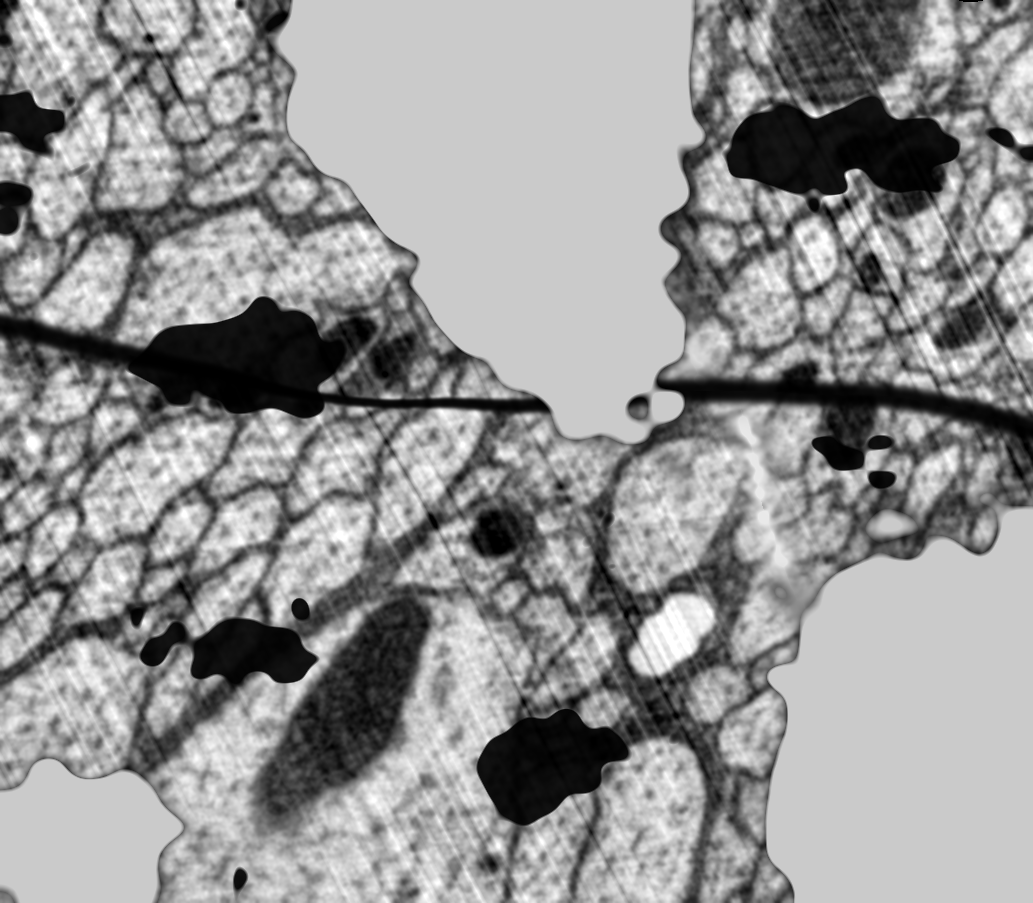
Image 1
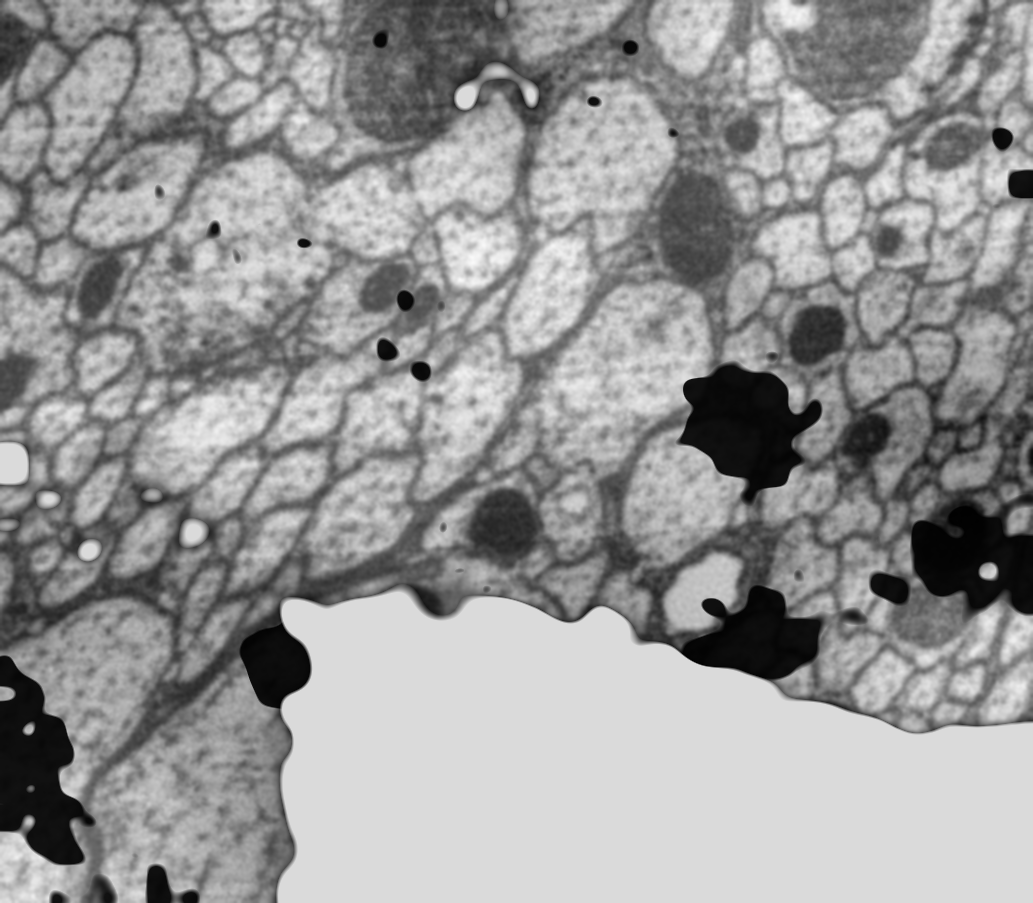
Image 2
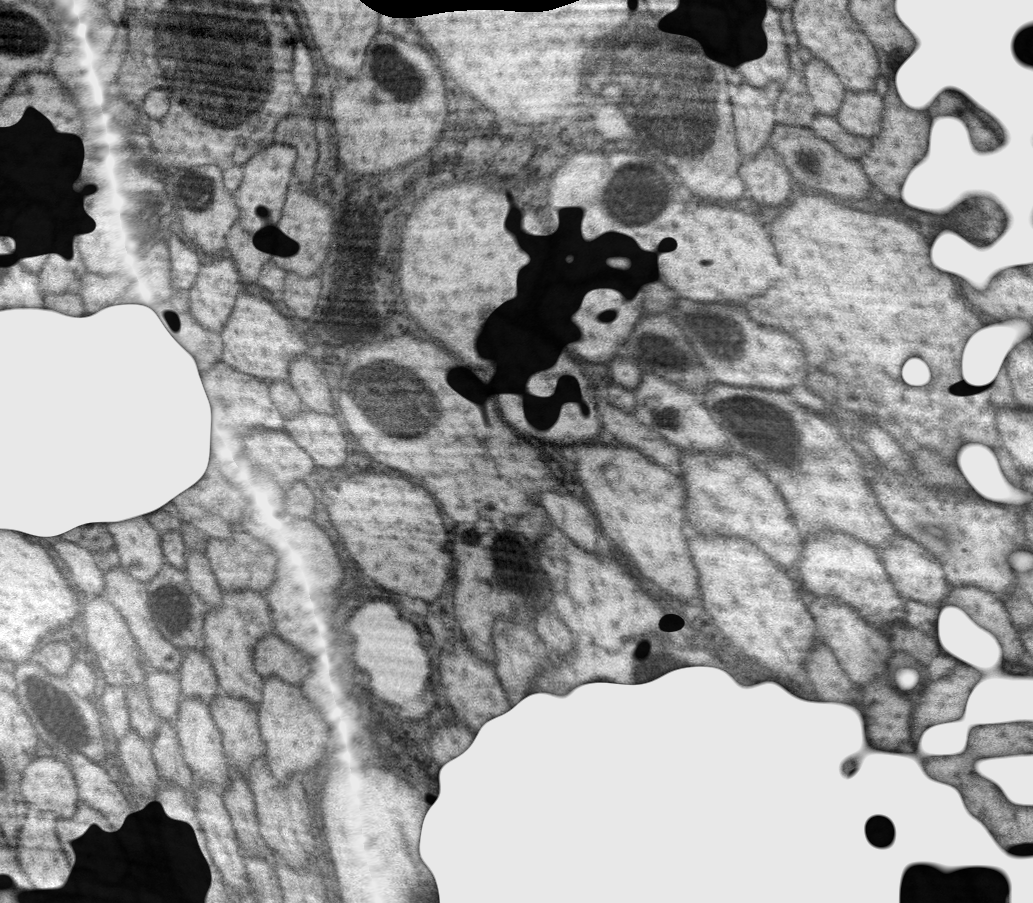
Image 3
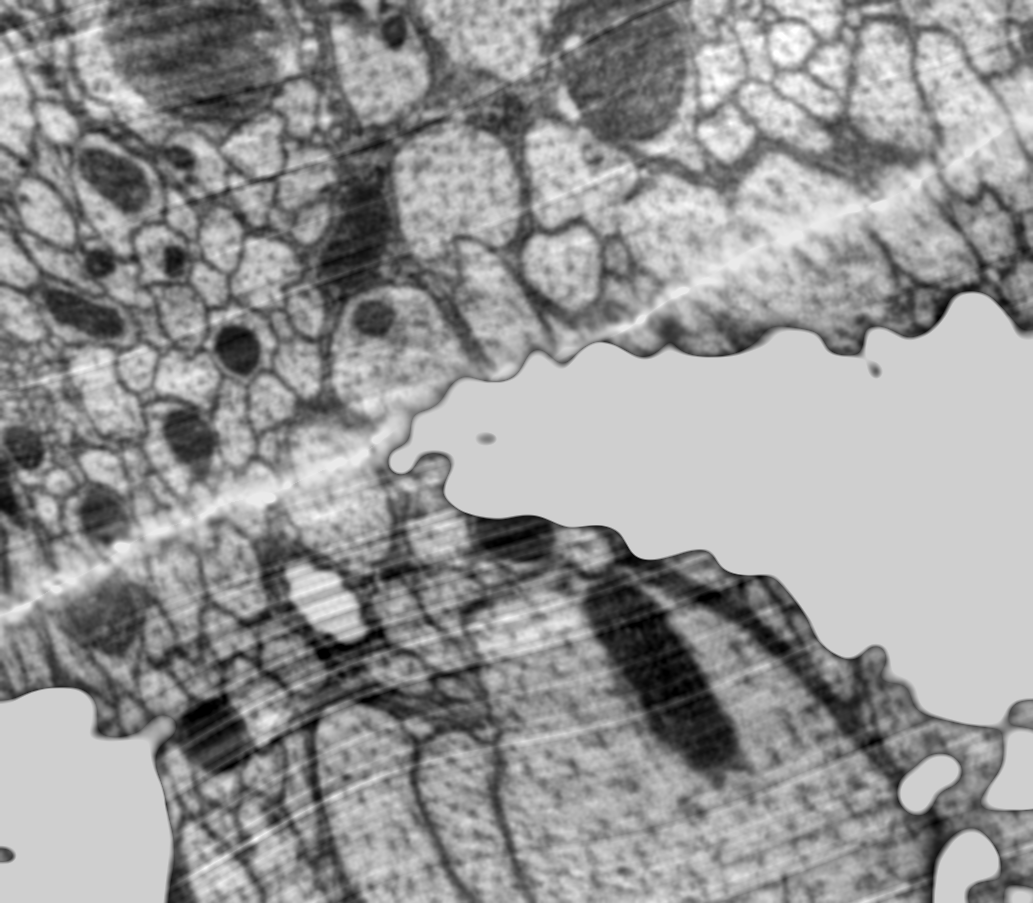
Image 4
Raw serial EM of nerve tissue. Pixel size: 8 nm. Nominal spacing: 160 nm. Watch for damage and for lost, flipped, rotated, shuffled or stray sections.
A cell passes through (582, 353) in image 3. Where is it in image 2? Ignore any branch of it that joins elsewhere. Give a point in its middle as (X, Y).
(477, 253)

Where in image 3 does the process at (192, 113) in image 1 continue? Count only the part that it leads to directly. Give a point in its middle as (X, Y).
(861, 113)

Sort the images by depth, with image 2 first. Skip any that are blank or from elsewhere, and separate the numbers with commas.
2, 4, 1, 3

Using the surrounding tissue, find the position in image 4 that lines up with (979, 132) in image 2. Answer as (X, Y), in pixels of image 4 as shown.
(67, 148)

